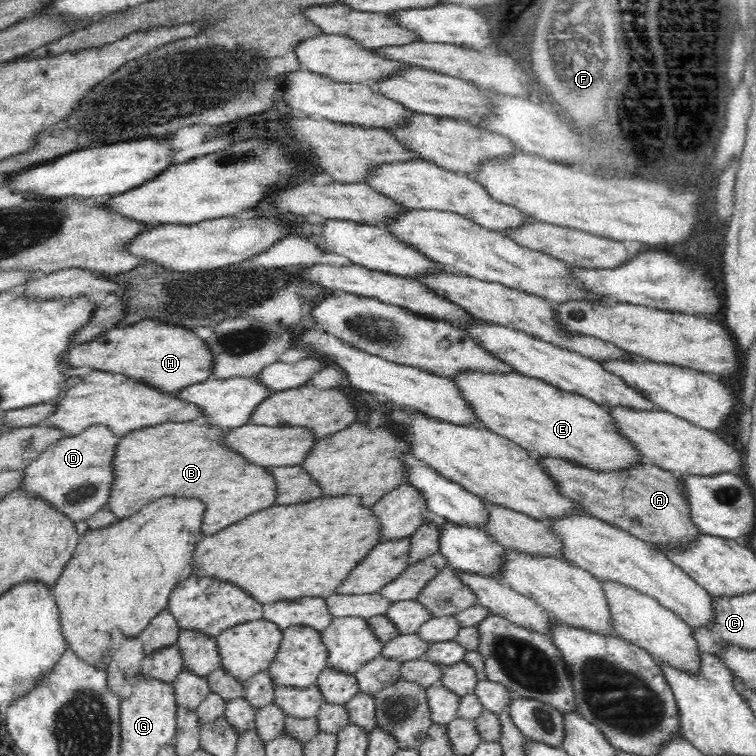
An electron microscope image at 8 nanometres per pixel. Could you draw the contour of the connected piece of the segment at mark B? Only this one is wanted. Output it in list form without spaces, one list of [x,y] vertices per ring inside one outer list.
[[[200,421],[166,422],[120,437],[114,454],[114,482],[105,508],[123,519],[162,496],[182,494],[206,502],[204,534],[216,534],[246,516],[274,505],[276,481],[266,467],[254,465],[220,443],[226,429]]]

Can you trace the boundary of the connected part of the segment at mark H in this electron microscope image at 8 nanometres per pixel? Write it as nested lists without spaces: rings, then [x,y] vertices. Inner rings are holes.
[[[155,319],[141,320],[134,326],[118,326],[115,329],[106,330],[92,342],[74,345],[64,356],[64,360],[70,366],[90,366],[96,370],[120,373],[136,381],[142,381],[150,387],[163,393],[174,393],[178,390],[204,382],[212,374],[214,355],[207,346],[207,342],[194,334],[192,329],[184,326],[168,325],[164,322],[155,324]],[[108,358],[118,358],[124,364],[88,364],[88,362],[108,362]]]

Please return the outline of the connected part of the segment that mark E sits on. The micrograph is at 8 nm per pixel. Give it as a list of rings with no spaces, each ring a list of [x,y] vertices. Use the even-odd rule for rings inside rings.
[[[516,370],[500,374],[499,372],[460,372],[452,381],[458,385],[462,397],[475,407],[480,424],[486,429],[515,442],[537,457],[563,458],[575,462],[584,468],[598,472],[618,472],[642,464],[642,453],[630,443],[626,435],[620,433],[608,408],[596,404],[580,394],[564,392],[539,378],[524,376]]]

